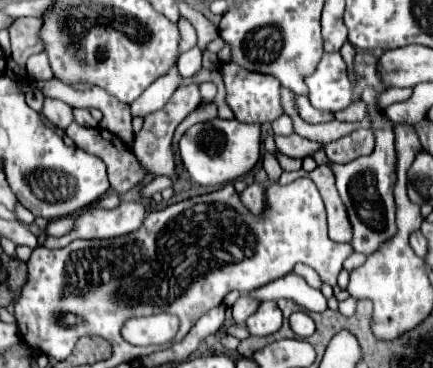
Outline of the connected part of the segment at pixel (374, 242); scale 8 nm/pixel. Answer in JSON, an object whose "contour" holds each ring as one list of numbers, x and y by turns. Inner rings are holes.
{"contour":[[365,90,361,100,367,102,369,118,373,120,371,130,375,130,375,150,369,156,361,156,347,164,329,162,327,166,335,174,341,202,345,204,349,222,353,226,351,246,355,252,369,256,369,254,377,252,387,240,391,240,397,234,397,224,395,224,397,206,393,200,393,188,397,182,397,156,395,156,395,144,393,144,395,142,393,122,377,110,375,90]]}

